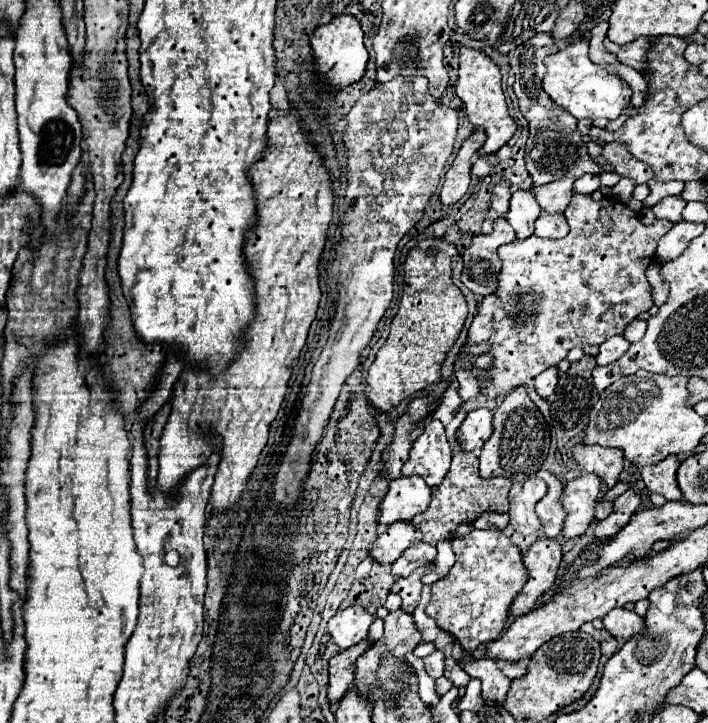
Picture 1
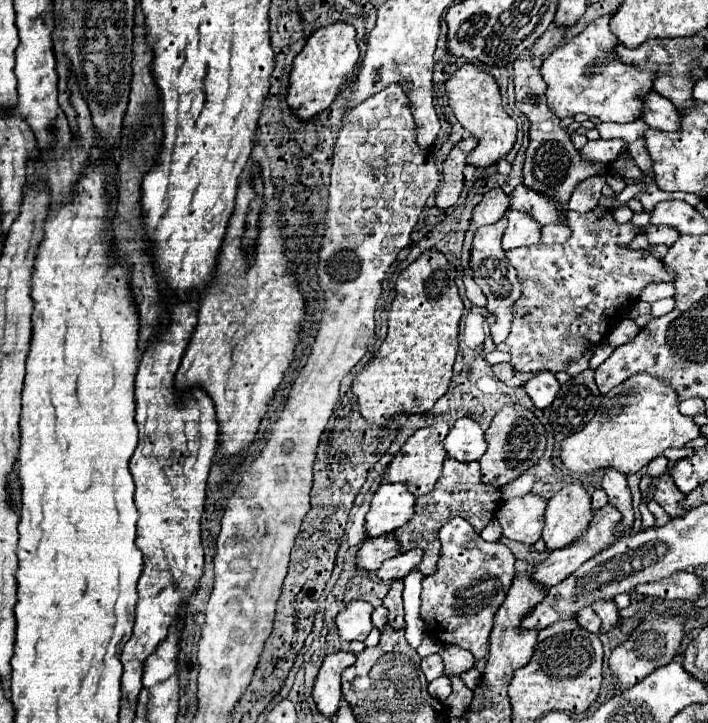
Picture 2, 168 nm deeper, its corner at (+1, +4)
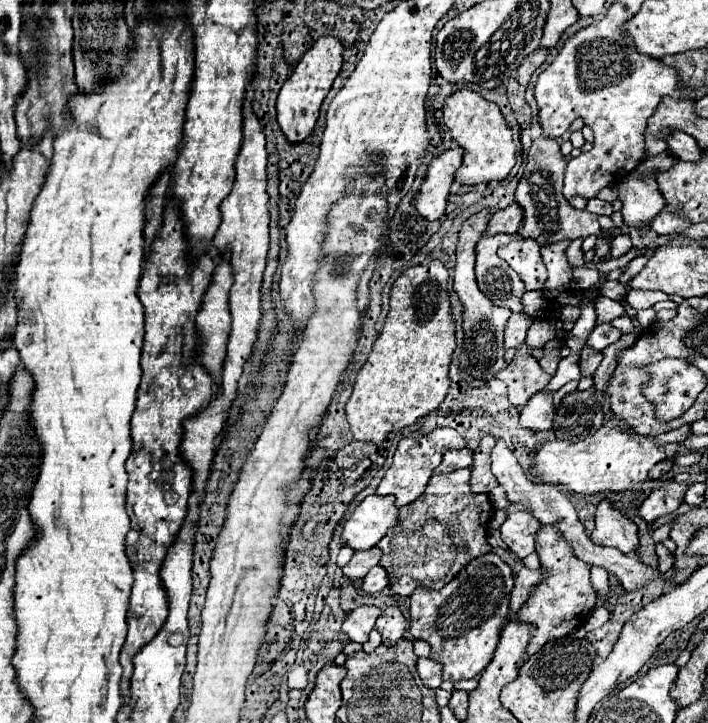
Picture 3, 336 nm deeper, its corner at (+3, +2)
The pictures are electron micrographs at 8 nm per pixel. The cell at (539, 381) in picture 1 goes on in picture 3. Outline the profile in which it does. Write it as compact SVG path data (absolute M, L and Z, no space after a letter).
M537 391L527 405L521 409L521 425L533 431L545 431L553 427L555 405L553 405L555 391Z

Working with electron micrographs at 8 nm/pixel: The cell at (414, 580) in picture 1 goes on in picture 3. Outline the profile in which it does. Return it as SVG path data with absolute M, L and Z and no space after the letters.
M389 605L383 609L375 627L381 631L385 645L395 645L405 635L405 623L407 621L405 621L401 609L395 605Z

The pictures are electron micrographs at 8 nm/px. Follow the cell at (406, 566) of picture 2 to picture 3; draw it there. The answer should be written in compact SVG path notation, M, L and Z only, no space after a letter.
M377 565L377 567L373 567L369 573L367 573L367 577L363 579L363 583L361 583L361 589L365 591L365 593L379 593L383 587L387 587L389 585L389 577L387 577L387 571L381 567L381 565Z

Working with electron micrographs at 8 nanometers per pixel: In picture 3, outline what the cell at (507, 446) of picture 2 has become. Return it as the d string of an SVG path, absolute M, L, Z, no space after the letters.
M485 435L473 453L473 467L471 467L471 491L473 493L489 493L493 487L499 485L489 465L489 457L491 457L491 449L495 447L495 441L497 439L493 435Z

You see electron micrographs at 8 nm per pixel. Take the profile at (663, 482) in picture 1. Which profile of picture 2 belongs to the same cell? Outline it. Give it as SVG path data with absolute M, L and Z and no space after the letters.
M665 473L659 477L657 485L655 485L655 495L653 499L667 511L667 515L671 519L675 517L683 517L687 513L685 507L679 507L679 503L685 499L685 495L675 487L675 483L671 481L671 477Z

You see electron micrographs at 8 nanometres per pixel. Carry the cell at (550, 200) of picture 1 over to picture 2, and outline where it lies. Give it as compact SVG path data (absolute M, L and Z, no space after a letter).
M525 185L515 187L511 201L509 201L509 209L527 211L539 225L555 223L555 221L559 221L559 215L561 215L557 205L551 199L527 189Z

